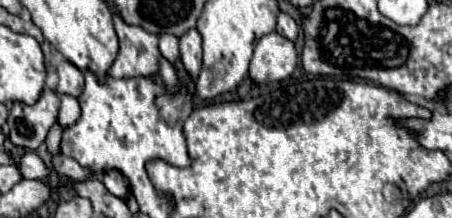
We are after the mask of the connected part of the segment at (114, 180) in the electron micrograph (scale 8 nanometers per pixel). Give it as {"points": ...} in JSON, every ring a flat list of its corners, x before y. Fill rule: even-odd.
{"points":[[116,169,108,171,108,173,104,175,102,183,106,185,106,189,108,189,112,195,116,195,116,197,120,197,120,199,126,199,126,197,128,197,130,187,128,187,126,177,124,177,120,171,116,171]]}

